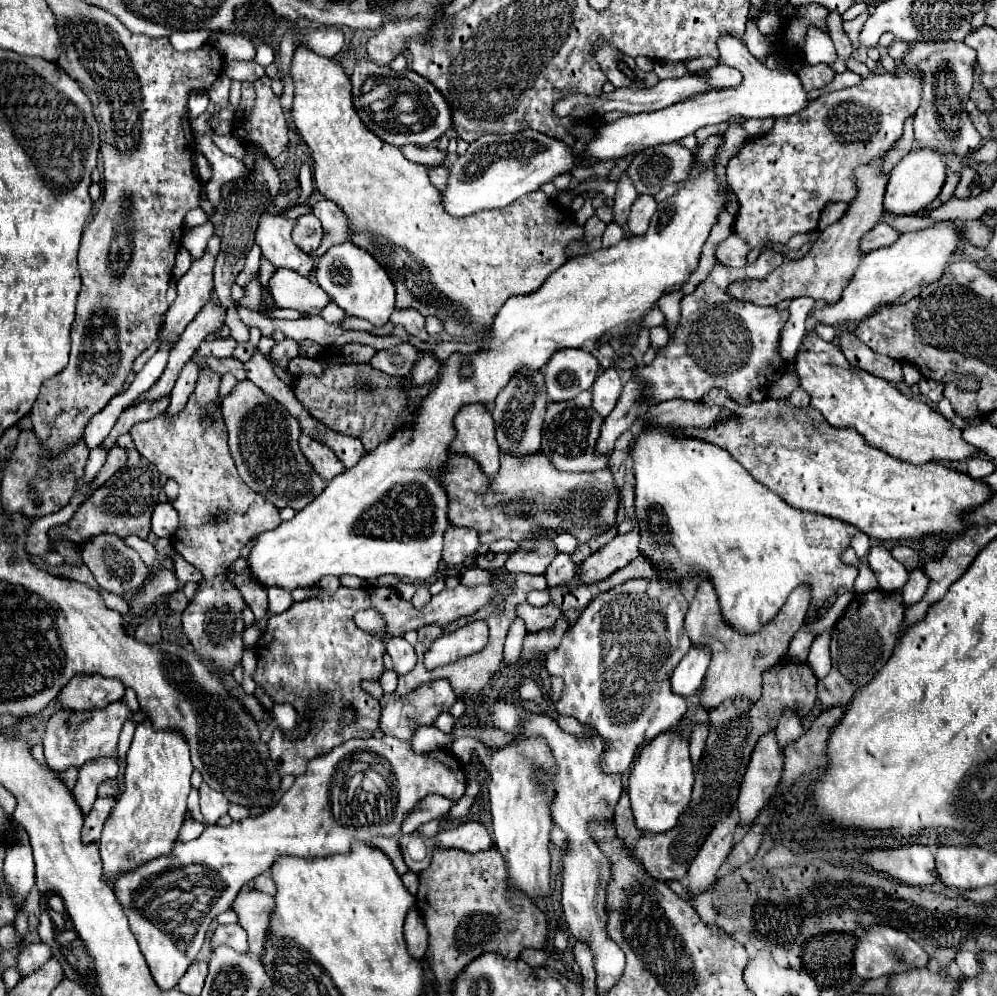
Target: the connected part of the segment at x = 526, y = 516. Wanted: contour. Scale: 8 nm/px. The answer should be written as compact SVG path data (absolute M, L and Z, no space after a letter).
M447 452L447 464L441 474L441 486L447 492L449 508L447 518L453 526L465 526L479 532L481 544L491 544L501 538L511 538L513 542L525 542L539 536L559 536L563 532L569 532L577 538L579 544L585 544L589 538L607 532L611 526L615 526L615 516L619 510L619 488L613 480L613 472L599 470L597 474L585 474L585 472L559 472L549 458L545 458L543 452L529 454L529 458L513 458L513 454L501 454L501 468L493 478L485 478L481 474L481 466L477 466L471 458L465 458L465 454L453 454Z

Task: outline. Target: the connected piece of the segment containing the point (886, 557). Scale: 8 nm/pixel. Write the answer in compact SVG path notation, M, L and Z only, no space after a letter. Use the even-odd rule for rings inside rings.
M881 546L871 548L871 552L867 556L867 562L873 568L873 572L875 572L877 580L879 580L879 586L883 590L895 590L895 588L905 586L909 572L905 570L905 566L901 562L897 562L891 556L889 550L885 550Z

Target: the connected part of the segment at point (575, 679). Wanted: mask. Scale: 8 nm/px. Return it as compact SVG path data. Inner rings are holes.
M659 578L629 580L589 602L577 624L567 630L561 644L545 656L547 672L565 680L563 696L555 704L557 712L591 724L601 740L611 744L611 750L603 750L601 754L601 768L607 774L623 774L631 766L635 752L645 742L671 730L687 712L687 700L673 694L669 684L675 666L691 648L689 636L683 628L685 610L687 600L675 584Z

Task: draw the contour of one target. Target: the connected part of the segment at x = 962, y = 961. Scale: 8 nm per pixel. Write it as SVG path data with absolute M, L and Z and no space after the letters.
M960 950L955 958L956 964L963 970L963 976L975 976L981 972L981 968L977 968L977 960L975 960L975 954L966 951Z

